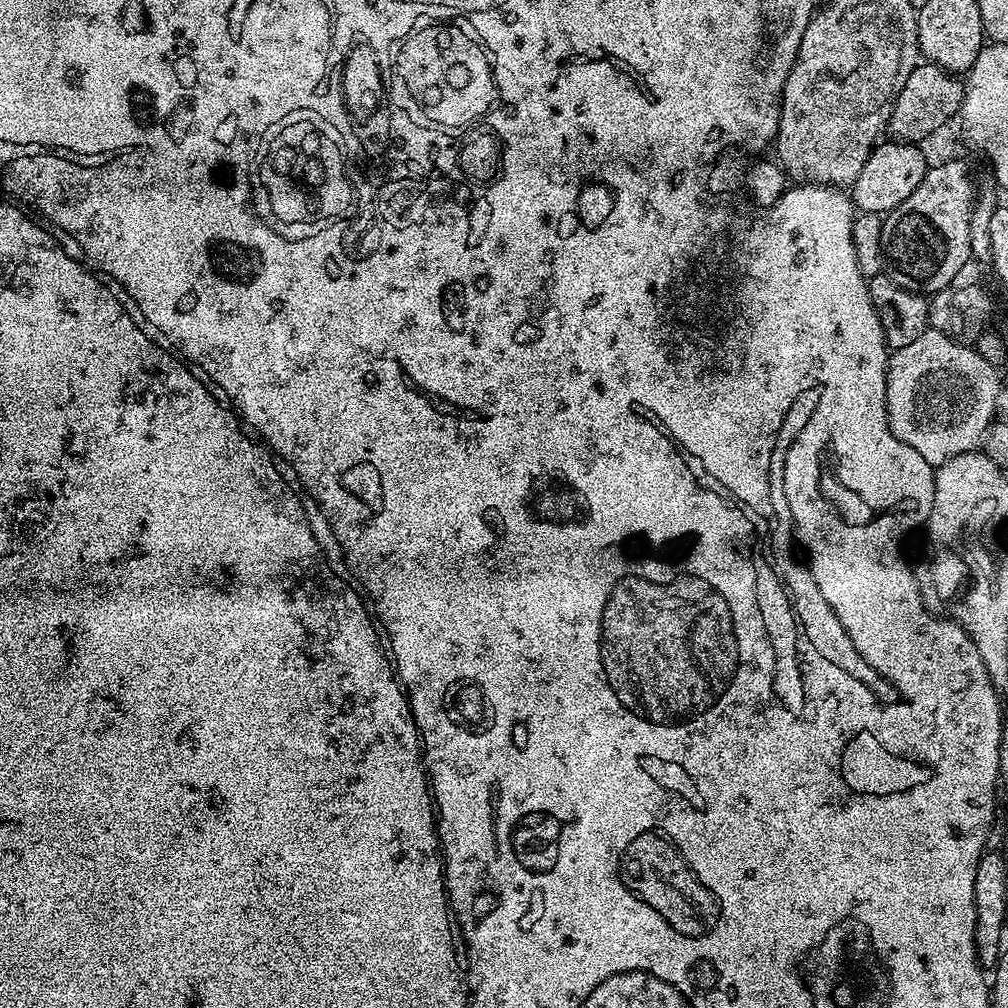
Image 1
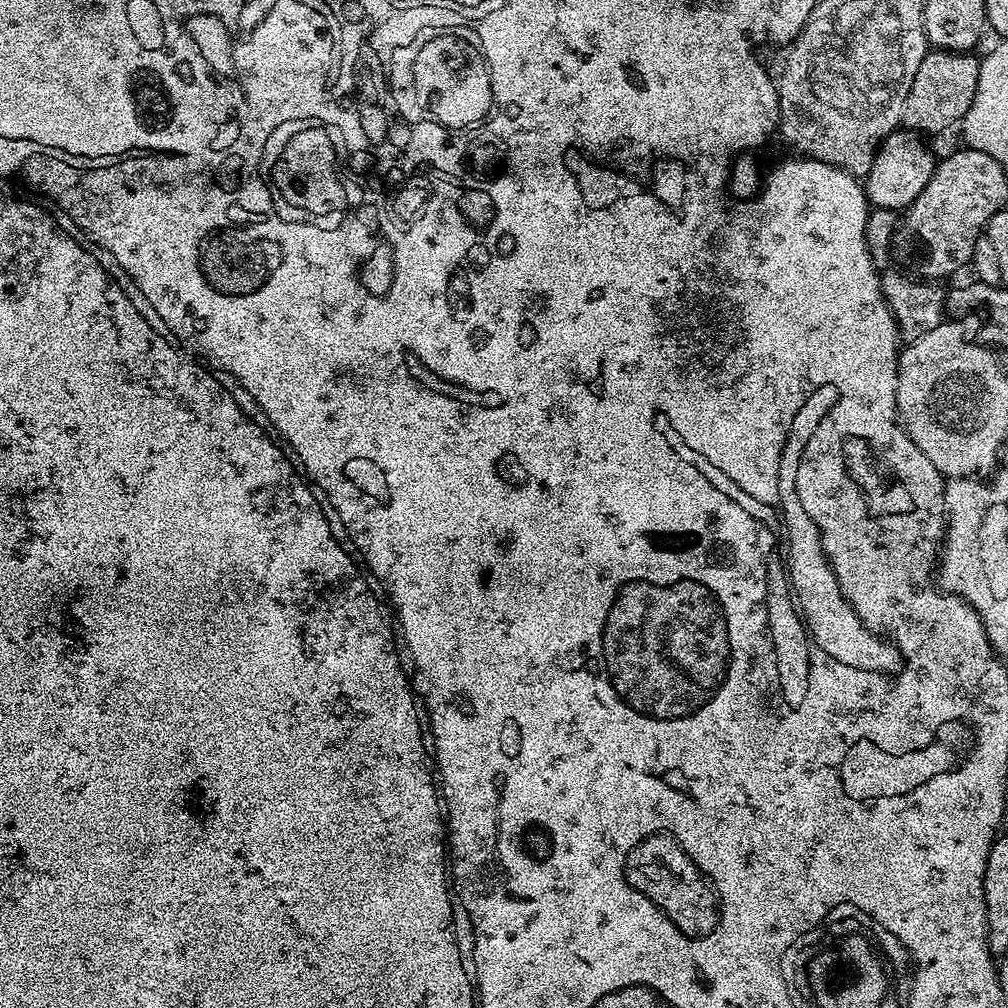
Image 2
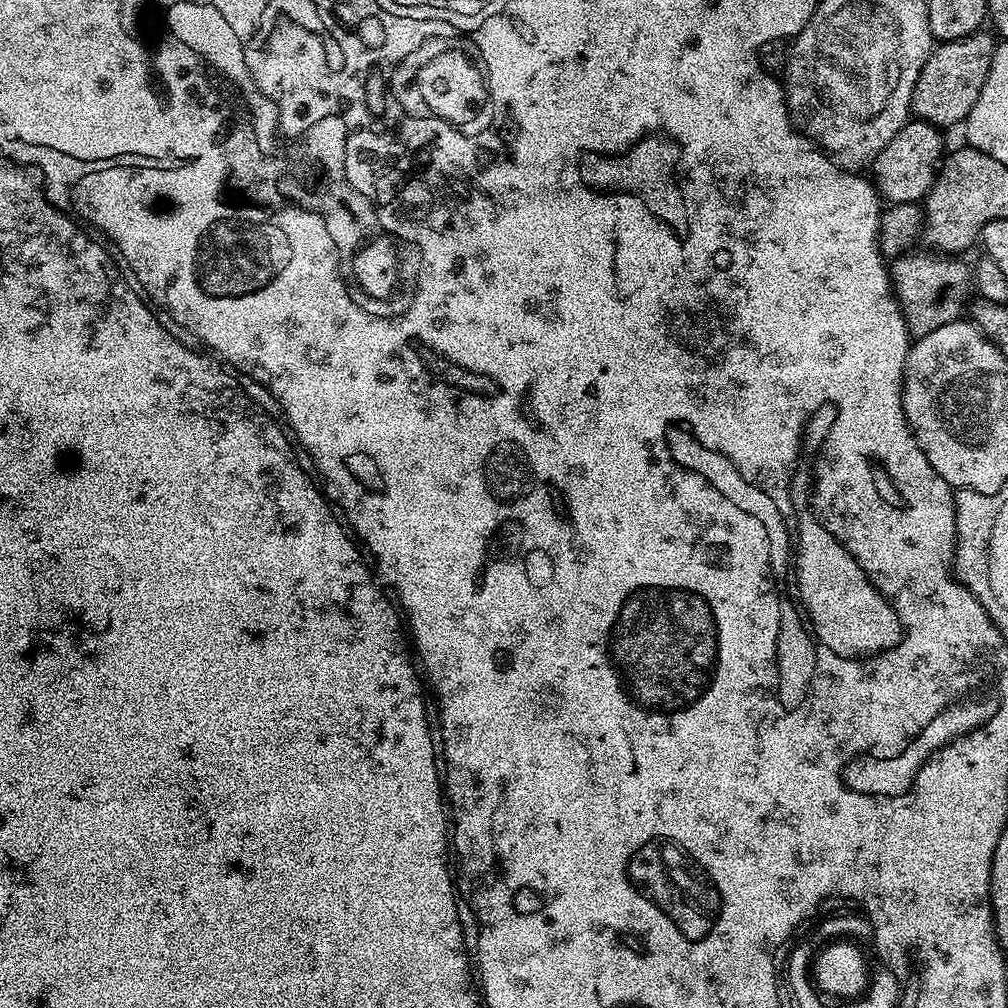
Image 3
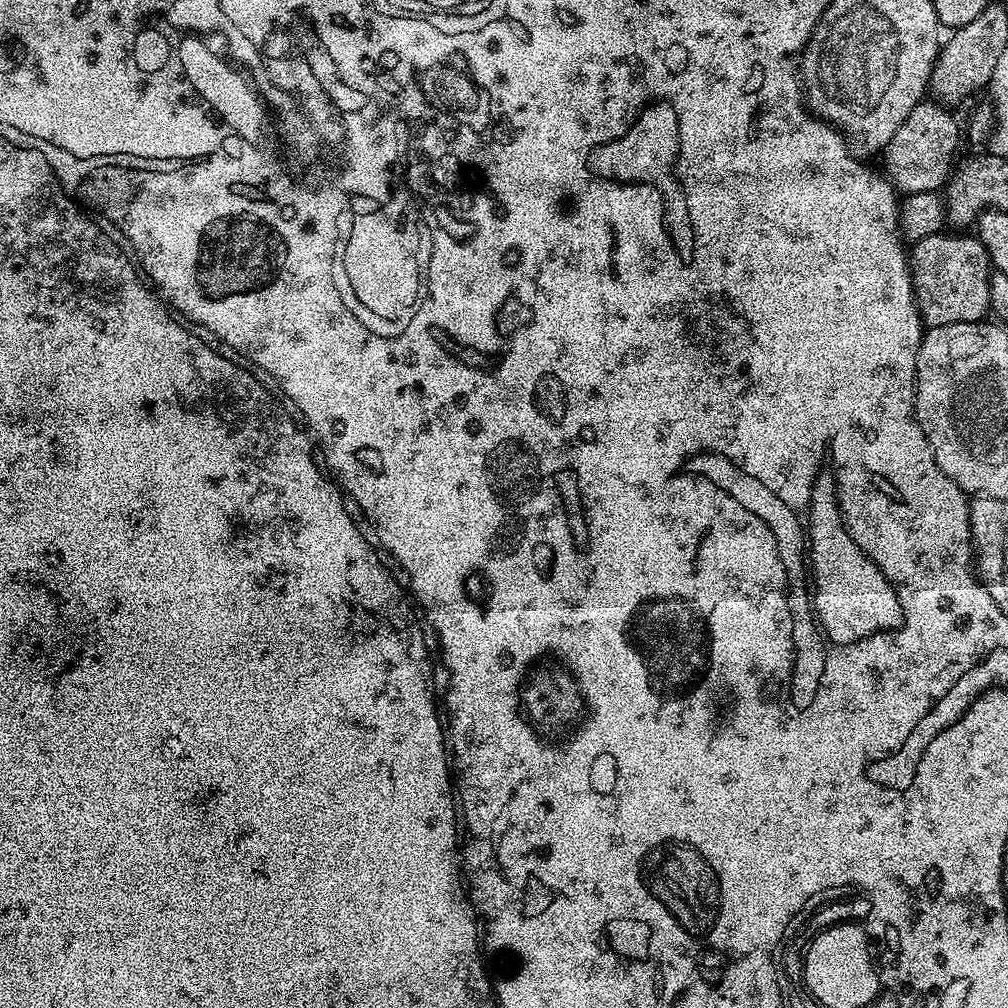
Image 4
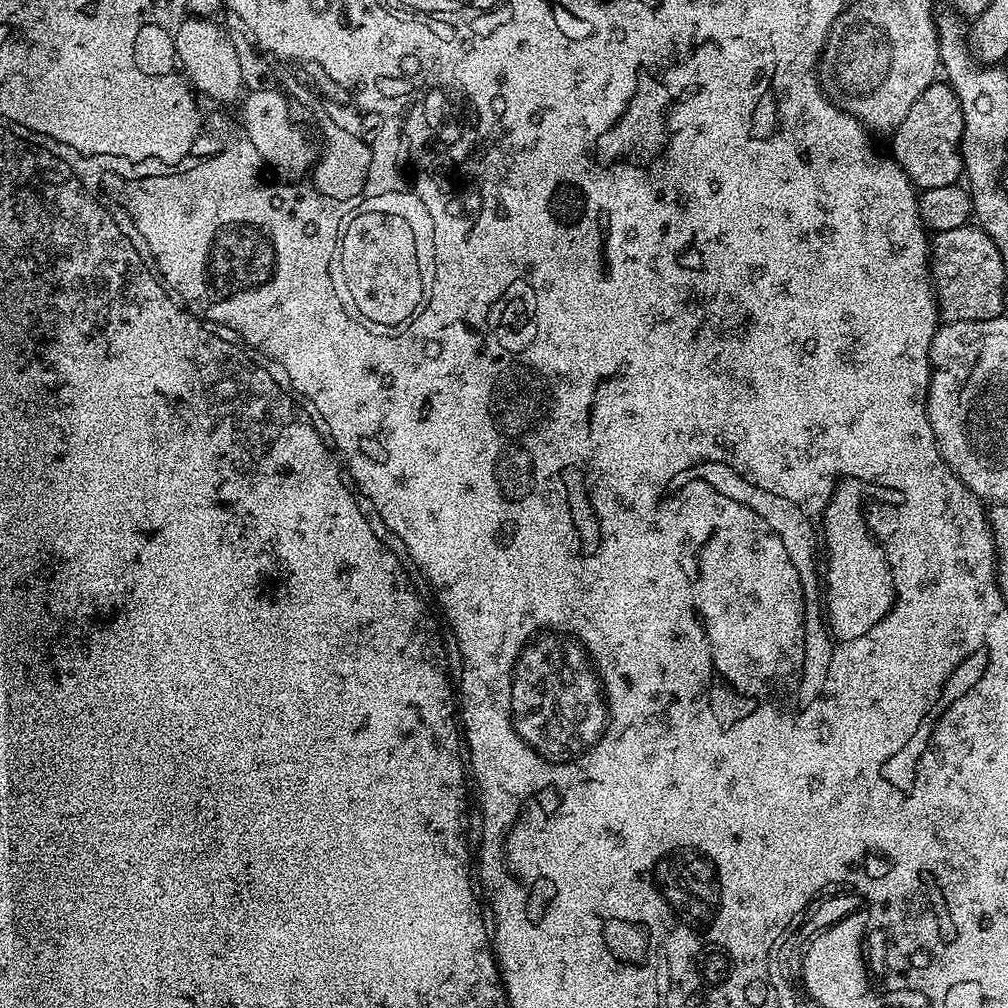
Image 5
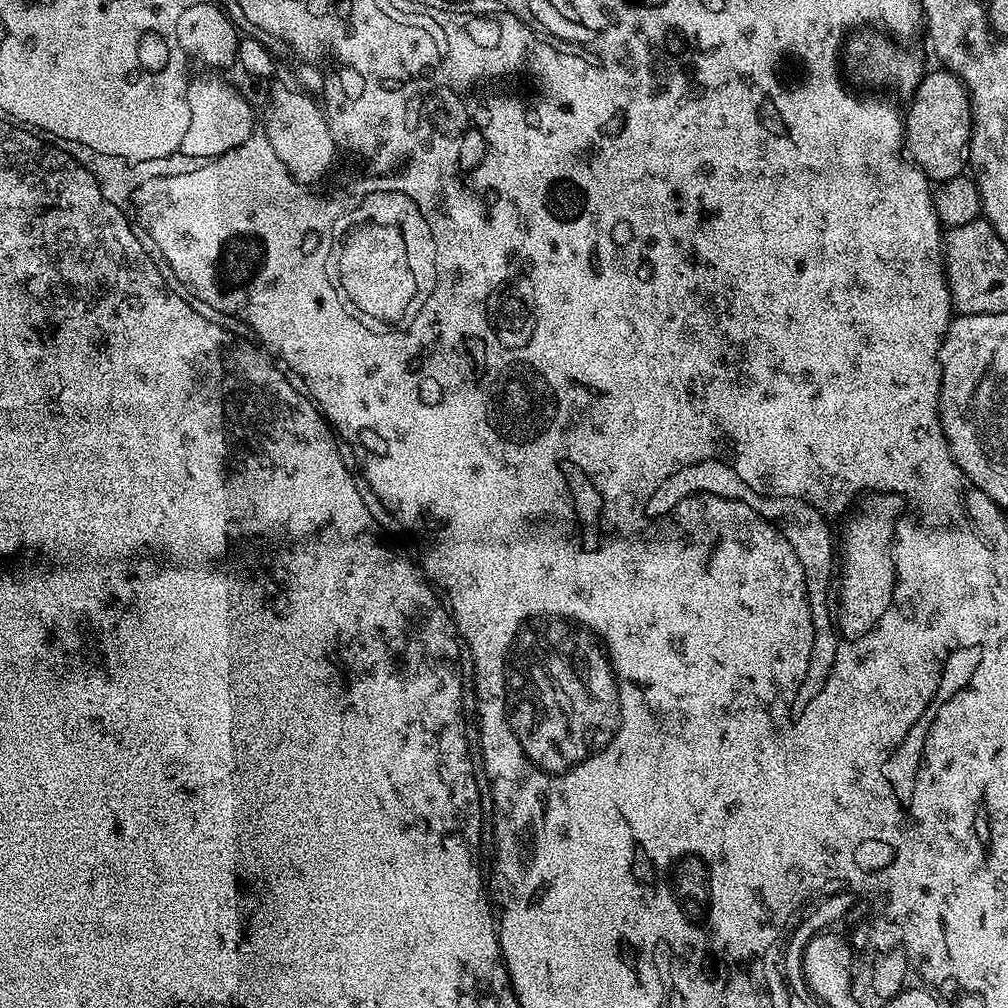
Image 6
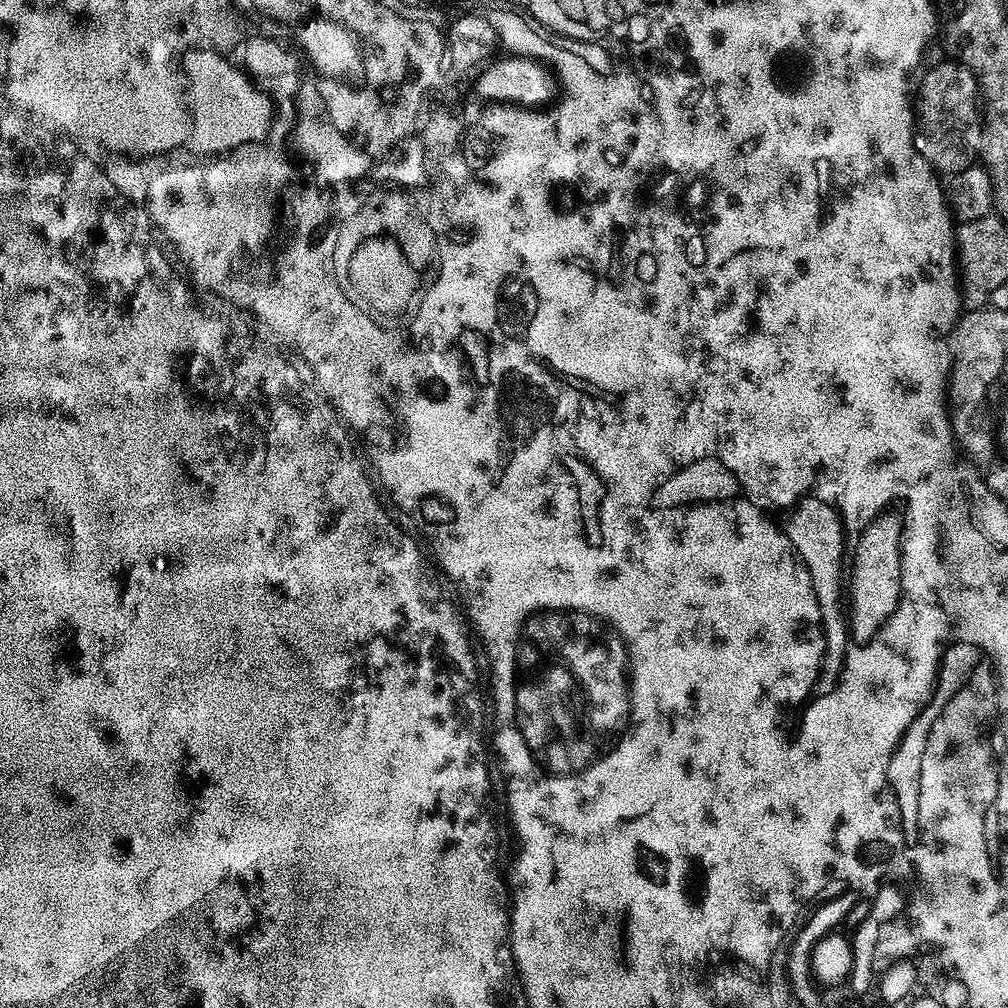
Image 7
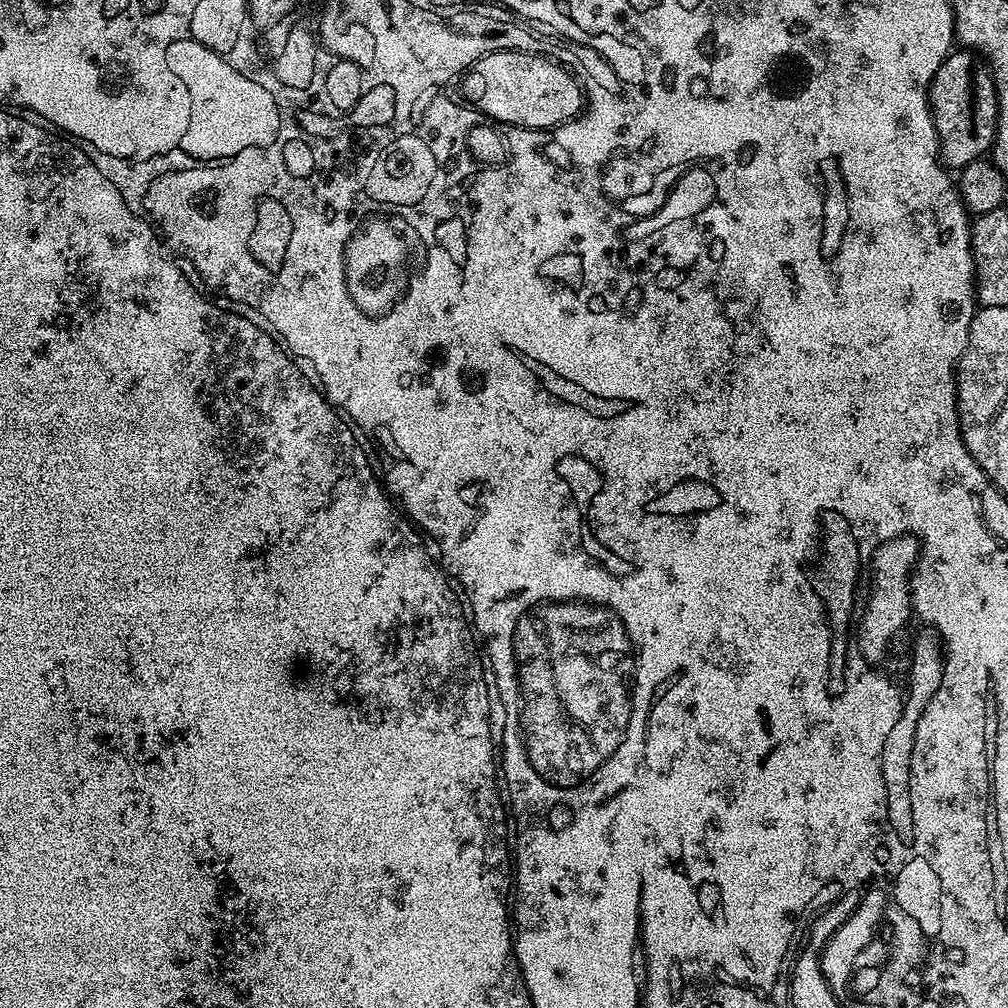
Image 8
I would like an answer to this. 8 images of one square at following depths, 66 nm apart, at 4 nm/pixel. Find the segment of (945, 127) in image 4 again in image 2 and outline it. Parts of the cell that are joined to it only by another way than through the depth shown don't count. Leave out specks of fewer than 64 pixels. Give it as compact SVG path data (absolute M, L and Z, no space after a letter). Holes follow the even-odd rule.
M911 130L894 131L883 140L876 150L870 170L862 178L869 205L903 210L914 202L914 198L918 198L918 194L922 194L922 190L926 190L926 182L930 182L938 160L937 157L932 157L924 140L921 133Z

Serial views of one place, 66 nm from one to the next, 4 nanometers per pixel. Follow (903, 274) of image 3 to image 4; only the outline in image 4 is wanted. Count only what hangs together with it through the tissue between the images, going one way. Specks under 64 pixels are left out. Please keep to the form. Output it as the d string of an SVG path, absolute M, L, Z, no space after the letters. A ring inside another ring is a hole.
M945 230L911 245L912 289L925 329L951 324L979 324L989 315L990 278L994 271L992 259L979 236L964 235L968 234L953 234Z

